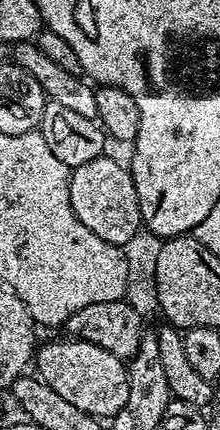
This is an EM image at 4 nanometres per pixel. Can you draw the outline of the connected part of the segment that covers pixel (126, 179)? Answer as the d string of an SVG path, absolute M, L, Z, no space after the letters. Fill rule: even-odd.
M103 157L96 161L88 161L88 165L80 165L70 172L70 204L76 217L96 237L115 245L127 245L134 239L134 234L143 230L140 201L136 193L134 176L129 166L117 163L114 159Z

